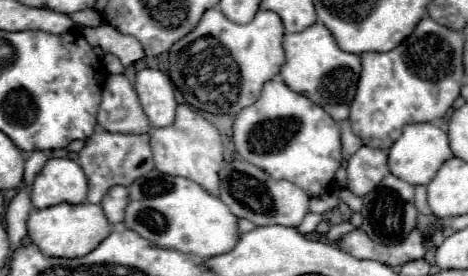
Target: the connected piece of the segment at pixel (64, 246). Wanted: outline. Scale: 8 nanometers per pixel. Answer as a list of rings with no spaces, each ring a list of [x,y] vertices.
[[[59,203],[47,209],[35,209],[27,219],[27,233],[31,241],[41,249],[43,255],[71,259],[71,257],[83,257],[91,253],[111,233],[111,225],[105,219],[99,205]]]

